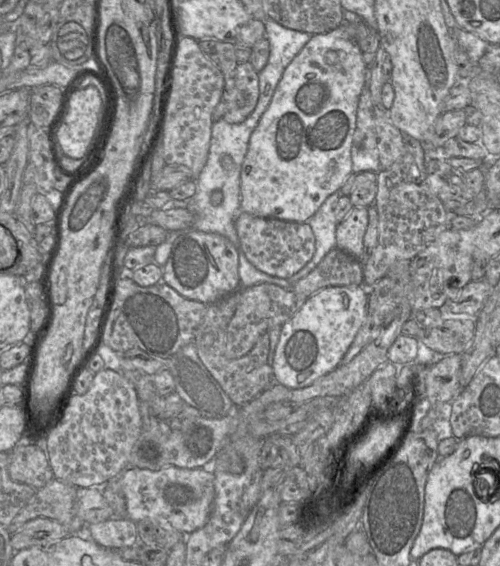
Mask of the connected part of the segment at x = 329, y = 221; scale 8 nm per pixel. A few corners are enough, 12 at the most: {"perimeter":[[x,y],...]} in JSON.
{"perimeter":[[331,194],[306,221],[315,236],[315,253],[288,279],[291,286],[308,275],[336,247],[334,210]]}

